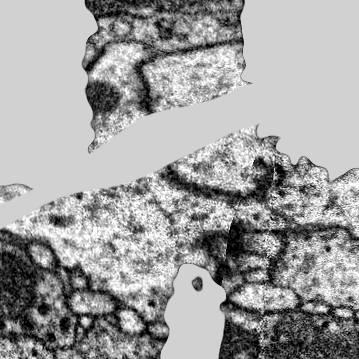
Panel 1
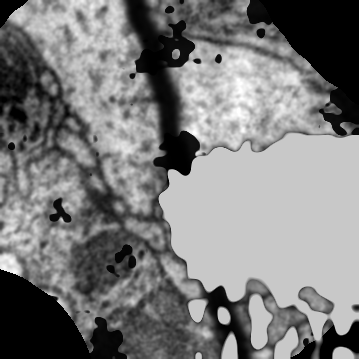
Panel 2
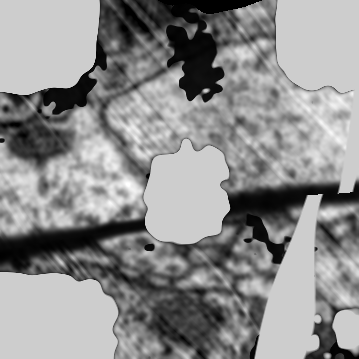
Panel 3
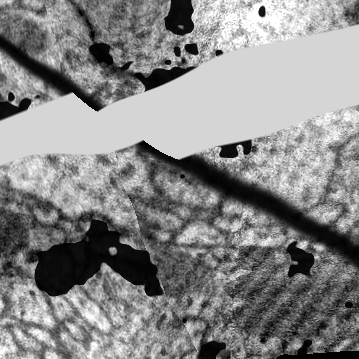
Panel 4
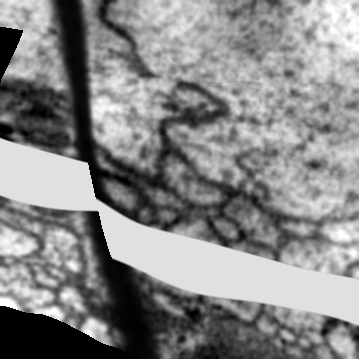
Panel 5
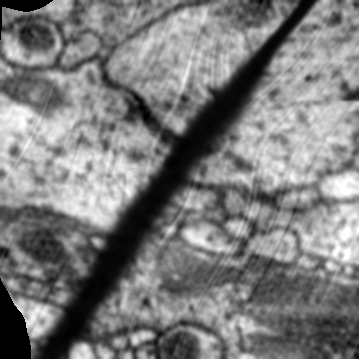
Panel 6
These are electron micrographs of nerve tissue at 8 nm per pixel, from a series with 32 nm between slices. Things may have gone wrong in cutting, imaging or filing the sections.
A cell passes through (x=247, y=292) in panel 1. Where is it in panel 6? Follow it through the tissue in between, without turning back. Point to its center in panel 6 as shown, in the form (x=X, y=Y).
(x=281, y=246)

